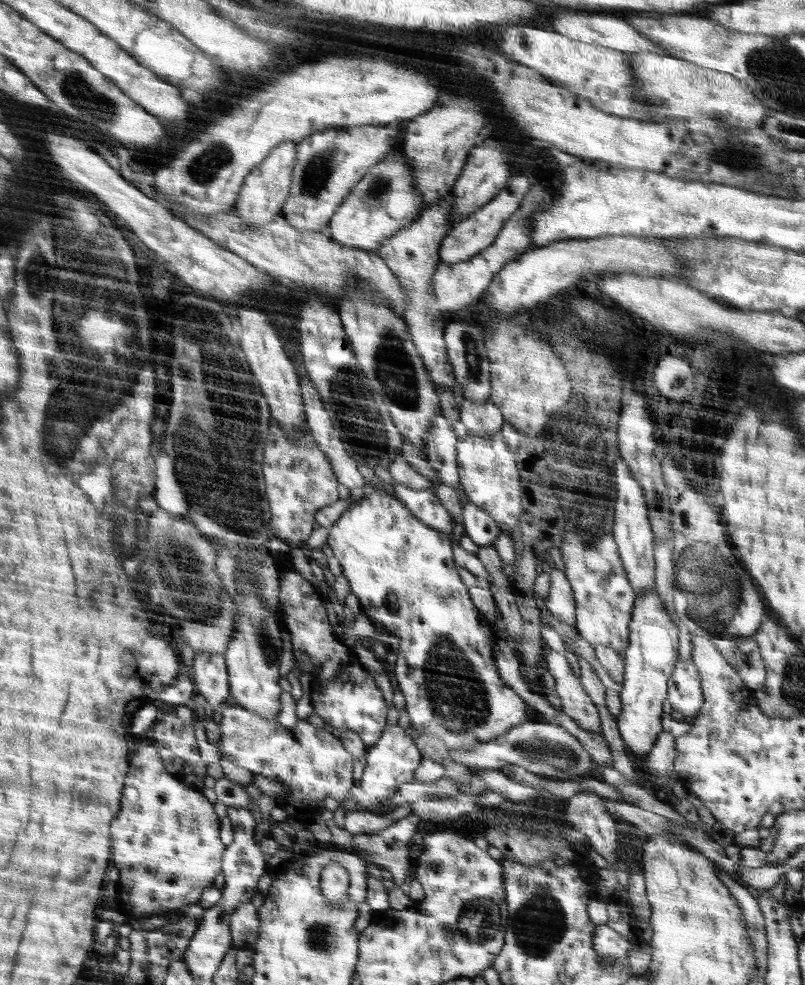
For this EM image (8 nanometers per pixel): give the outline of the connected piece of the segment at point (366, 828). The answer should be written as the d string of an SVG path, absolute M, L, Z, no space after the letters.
M408 802L386 815L377 815L366 810L350 810L345 814L344 829L348 830L351 835L372 835L380 833L380 830L394 825L396 821L412 813L411 803Z

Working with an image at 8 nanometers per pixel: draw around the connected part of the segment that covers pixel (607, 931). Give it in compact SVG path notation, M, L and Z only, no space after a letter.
M607 924L597 926L596 937L593 939L593 947L602 960L628 960L628 952L633 946L625 936L612 930Z

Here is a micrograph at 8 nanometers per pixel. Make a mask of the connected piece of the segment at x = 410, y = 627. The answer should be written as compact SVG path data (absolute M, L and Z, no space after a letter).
M376 493L353 502L328 529L329 550L338 558L351 593L358 597L359 612L400 639L394 670L405 698L409 728L416 737L433 734L443 740L447 749L463 750L488 742L526 720L528 706L498 674L492 628L490 624L478 624L478 609L468 598L468 588L454 566L451 540L418 520L401 501Z

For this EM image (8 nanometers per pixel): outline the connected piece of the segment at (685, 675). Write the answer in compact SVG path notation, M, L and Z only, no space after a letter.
M691 660L675 664L669 677L668 698L673 710L685 716L696 714L703 703L701 676Z

